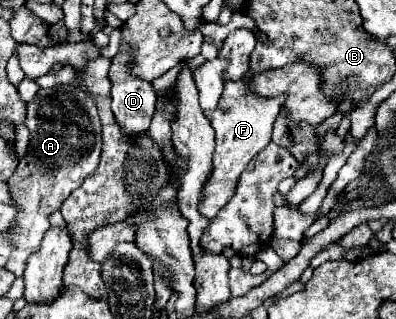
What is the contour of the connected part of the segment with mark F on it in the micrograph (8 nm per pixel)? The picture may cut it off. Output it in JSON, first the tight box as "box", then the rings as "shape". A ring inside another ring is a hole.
{"box":[200,70,286,220],"shape":[[[248,70],[248,74],[238,82],[228,82],[224,88],[224,94],[218,102],[218,108],[206,112],[210,116],[212,128],[216,130],[216,150],[214,150],[214,172],[206,184],[204,198],[200,202],[200,212],[208,216],[210,220],[218,214],[220,208],[226,206],[226,202],[234,196],[238,176],[246,170],[248,162],[270,144],[272,140],[272,124],[280,112],[280,106],[284,104],[286,94],[276,98],[262,98],[254,92],[250,92],[250,80],[254,78],[254,72]]]}

